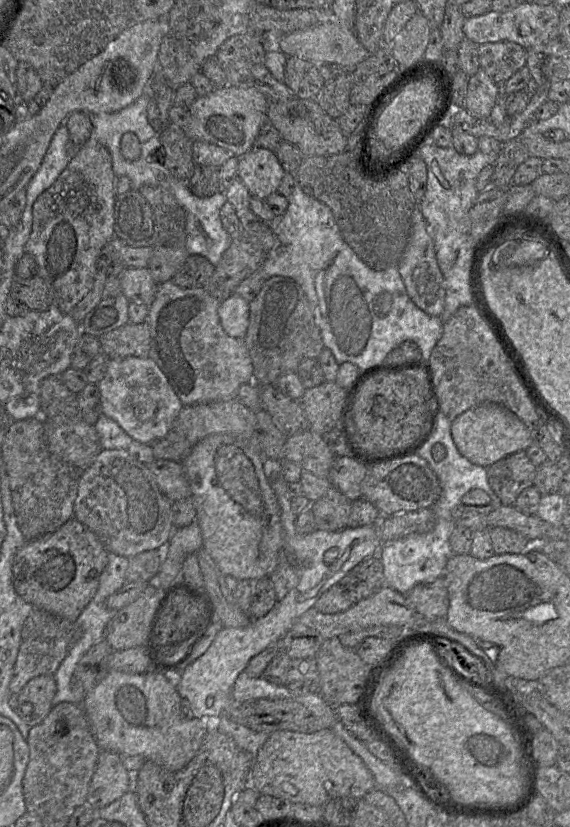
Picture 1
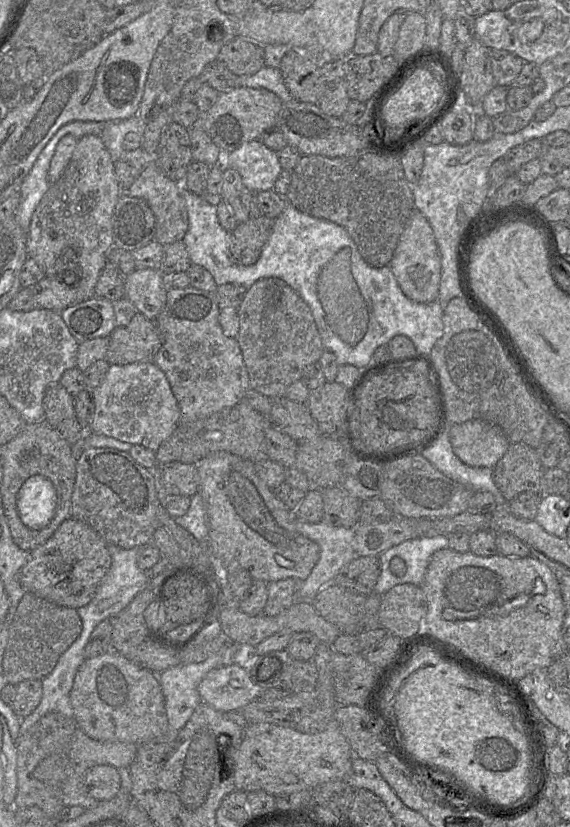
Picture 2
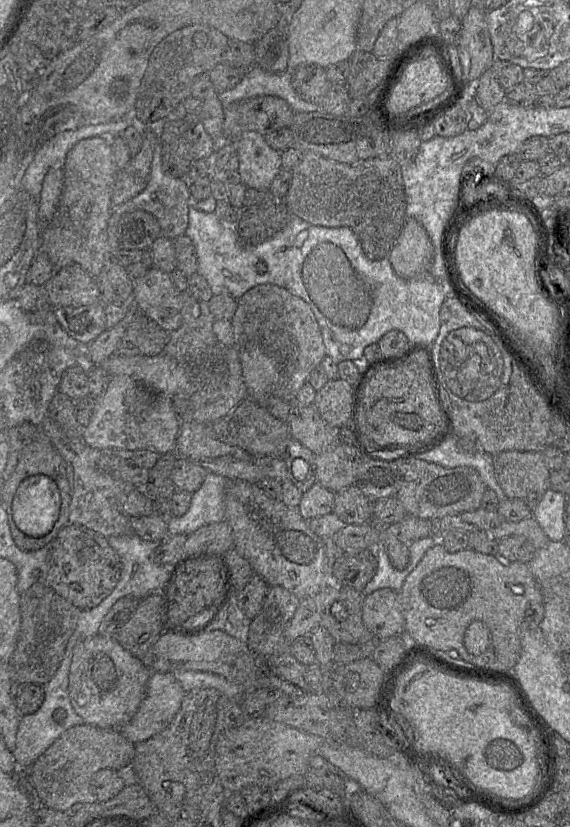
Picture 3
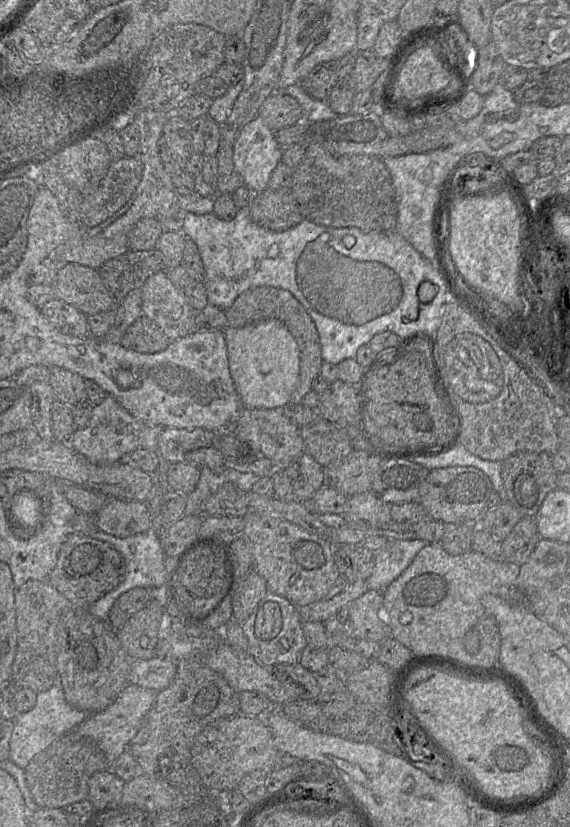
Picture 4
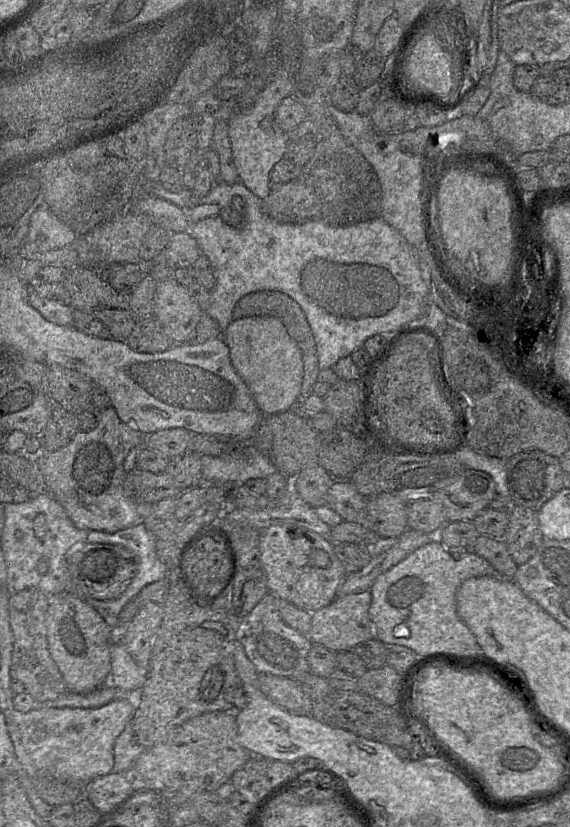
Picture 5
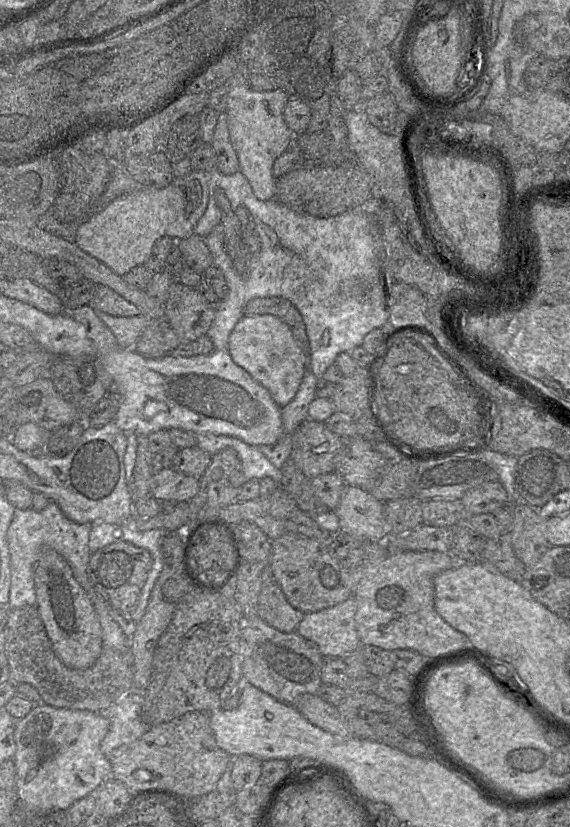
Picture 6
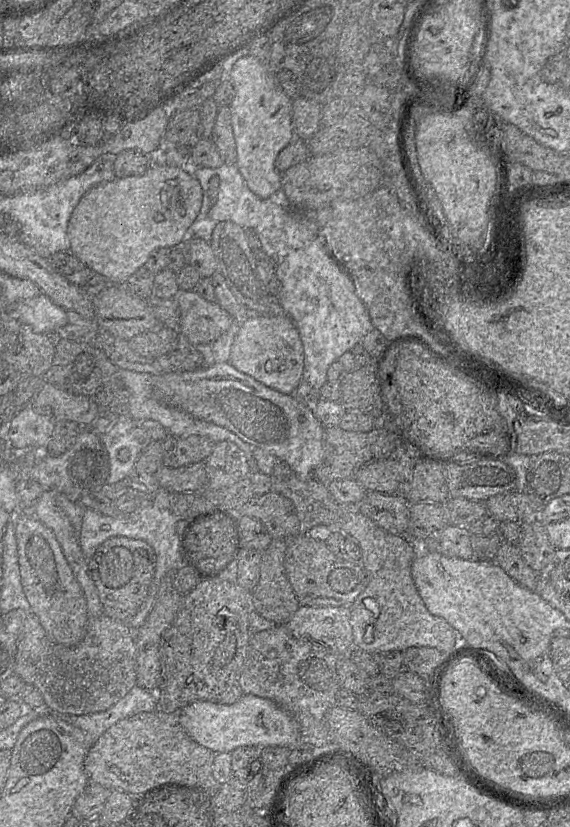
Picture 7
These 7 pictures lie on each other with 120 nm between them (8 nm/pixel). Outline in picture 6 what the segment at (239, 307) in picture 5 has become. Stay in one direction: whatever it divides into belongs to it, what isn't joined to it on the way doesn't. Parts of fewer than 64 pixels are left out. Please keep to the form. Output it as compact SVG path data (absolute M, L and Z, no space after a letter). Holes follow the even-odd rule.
M264 297L250 300L244 307L244 315L274 315L291 329L294 339L305 356L305 368L310 368L310 344L303 318L287 299Z

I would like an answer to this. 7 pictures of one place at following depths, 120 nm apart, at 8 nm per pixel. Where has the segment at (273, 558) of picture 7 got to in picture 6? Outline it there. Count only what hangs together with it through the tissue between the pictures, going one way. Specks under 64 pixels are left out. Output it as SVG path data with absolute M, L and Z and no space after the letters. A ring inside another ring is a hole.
M267 562L262 573L257 616L282 632L294 632L304 615L305 613L289 603Z

